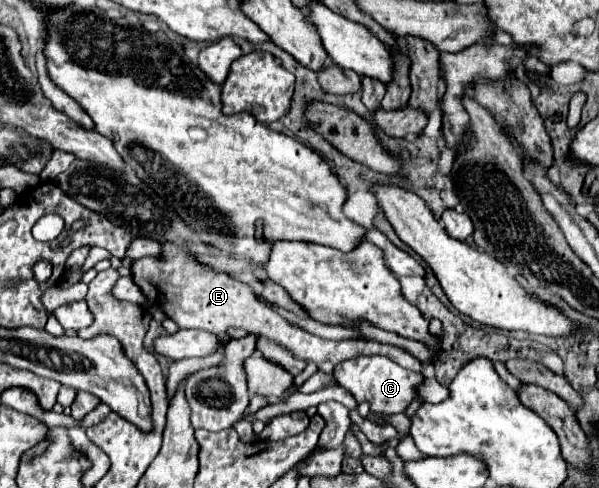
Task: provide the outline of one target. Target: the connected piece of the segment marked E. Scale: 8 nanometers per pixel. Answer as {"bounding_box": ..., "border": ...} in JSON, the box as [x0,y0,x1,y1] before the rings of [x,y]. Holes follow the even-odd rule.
{"bounding_box":[132,244,346,374],"border":[[[162,244],[162,248],[164,252],[158,258],[148,256],[148,258],[134,260],[132,274],[134,274],[136,284],[142,288],[142,292],[148,298],[150,298],[150,292],[156,292],[156,304],[180,328],[198,328],[198,330],[206,330],[218,336],[224,334],[230,326],[246,328],[252,334],[264,334],[268,338],[278,340],[288,350],[292,350],[294,356],[306,362],[314,362],[318,370],[326,374],[332,374],[332,368],[338,362],[346,360],[344,342],[322,340],[296,326],[290,326],[270,306],[266,306],[248,284],[242,284],[230,278],[228,274],[220,274],[206,266],[200,266],[184,252],[184,248],[176,244]],[[316,346],[326,346],[326,348],[316,348]]]}

